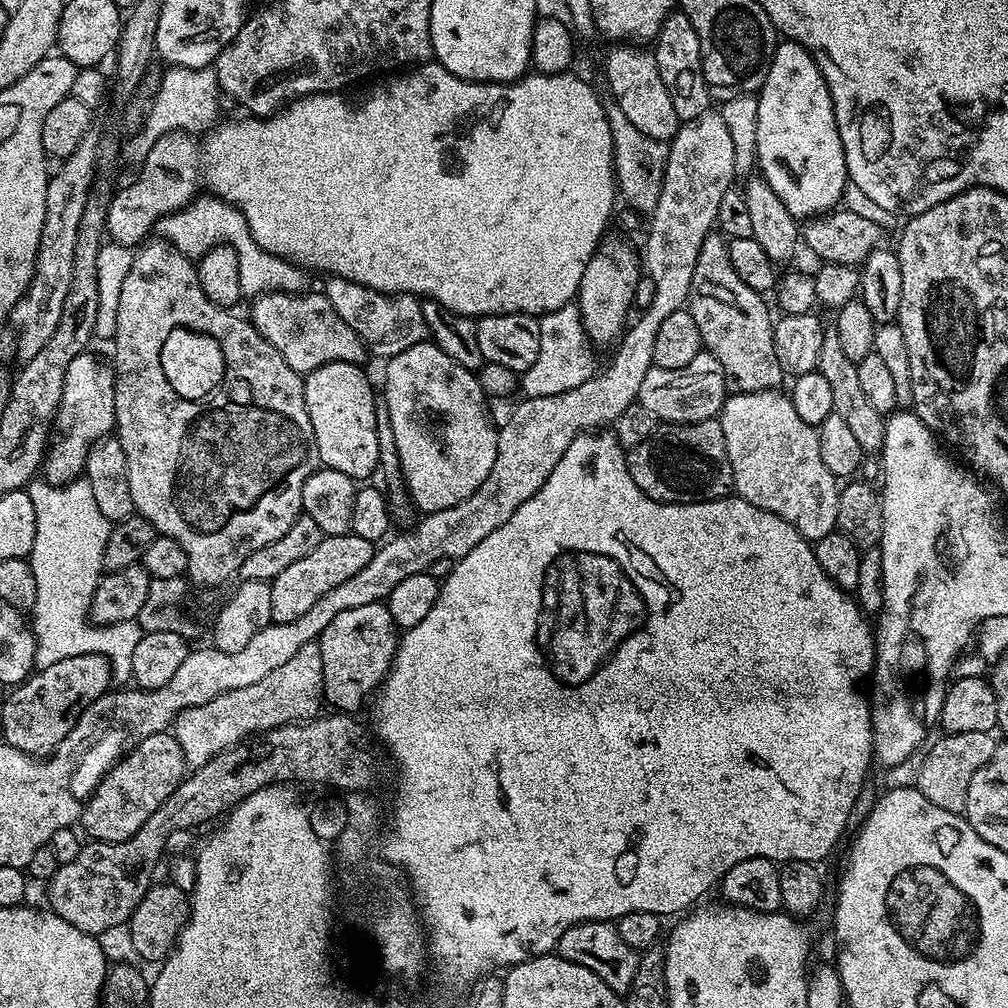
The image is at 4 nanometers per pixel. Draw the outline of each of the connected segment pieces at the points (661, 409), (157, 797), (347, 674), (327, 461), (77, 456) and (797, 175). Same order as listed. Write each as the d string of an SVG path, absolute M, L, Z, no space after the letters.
M701 350L698 358L694 358L687 366L678 370L651 368L642 378L638 403L646 406L657 421L670 424L693 424L703 420L719 417L720 408L729 395L728 380L724 376L722 366L718 366L718 358Z
M171 731L150 734L137 739L135 743L136 749L125 751L83 805L83 831L88 831L87 835L93 840L118 842L130 839L143 826L146 818L150 818L150 814L157 812L162 802L174 794L174 790L185 778L182 746L178 746Z
M387 603L358 606L354 610L342 610L342 614L322 630L318 643L322 654L324 700L336 707L333 709L352 714L384 683L396 657L398 629L394 618L390 618Z
M334 362L304 376L304 397L306 414L310 414L310 426L314 426L314 438L323 467L333 468L346 474L352 480L364 482L368 475L377 471L380 462L378 446L378 426L376 425L377 393L372 393L372 384L364 377L363 367Z
M85 350L70 362L66 370L66 380L62 386L60 404L56 407L54 432L60 437L51 441L47 449L42 472L51 483L68 484L83 473L88 451L97 440L107 437L116 427L116 411L114 410L114 394L116 393L116 377L110 374Z
M789 39L777 43L770 74L758 93L756 163L765 182L797 218L833 211L849 183L830 90L811 52Z

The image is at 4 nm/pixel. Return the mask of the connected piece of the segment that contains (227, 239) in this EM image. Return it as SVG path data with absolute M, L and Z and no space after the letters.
M200 194L186 207L172 214L176 218L176 240L180 240L184 248L188 248L185 256L189 258L205 256L216 244L229 244L234 254L238 254L240 280L244 284L245 297L255 298L263 296L265 292L309 291L309 273L291 260L283 260L281 256L262 250L262 246L254 242L254 234L250 234L250 226L246 226L246 218L235 204L227 204L215 194Z

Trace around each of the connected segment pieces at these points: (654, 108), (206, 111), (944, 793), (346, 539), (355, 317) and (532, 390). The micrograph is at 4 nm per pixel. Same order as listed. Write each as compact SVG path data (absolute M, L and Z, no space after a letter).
M612 46L604 60L604 76L612 80L614 103L620 107L622 114L646 138L671 142L676 136L682 121L674 114L674 102L670 102L670 93L666 91L666 82L658 74L656 57L644 46Z
M215 67L207 68L177 68L167 69L168 73L160 80L160 89L152 100L152 105L146 108L139 125L137 136L140 144L154 147L160 136L170 132L187 132L203 134L217 123L216 115L220 112L219 100L222 100L220 83L216 80Z
M992 732L978 734L944 734L941 740L920 760L915 787L928 799L930 804L942 810L963 813L966 806L966 790L970 790L970 778L990 762L990 754L994 754L998 740Z
M351 534L325 536L311 554L306 554L306 558L294 562L294 566L286 566L286 570L282 570L278 578L270 581L272 623L294 622L294 618L306 614L306 610L310 610L310 606L314 606L314 602L318 602L322 594L327 594L329 590L334 590L334 586L346 582L346 578L358 574L358 570L362 570L362 566L370 562L373 551L373 541L366 538L358 538Z
M328 276L322 285L324 297L334 306L338 318L362 338L365 348L373 357L397 356L402 350L410 350L410 346L418 346L429 339L426 318L422 318L422 303L409 292L379 292L370 290L364 284L350 282L341 276Z
M575 303L563 304L558 310L543 313L539 322L538 359L518 380L519 391L524 391L525 397L546 398L550 394L562 394L566 390L574 390L574 386L582 386L582 382L596 375L598 365L592 357L594 345L588 339L580 309Z

